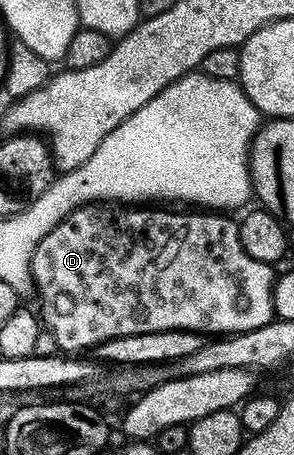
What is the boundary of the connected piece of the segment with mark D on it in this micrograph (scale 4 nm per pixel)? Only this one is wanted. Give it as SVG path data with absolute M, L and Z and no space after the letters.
M99 201L96 203L85 203L83 207L72 209L66 217L60 221L60 225L56 225L56 229L52 229L44 237L44 241L40 241L40 245L36 245L36 253L32 253L32 261L30 262L30 278L34 281L36 288L36 296L38 295L38 303L42 306L40 310L40 322L45 330L54 338L59 352L62 353L86 353L86 350L96 349L104 341L115 339L116 337L132 337L136 333L160 333L161 331L196 331L200 335L207 337L225 337L228 335L239 335L241 331L251 331L257 327L268 325L274 318L274 280L276 271L273 266L265 264L264 261L256 261L244 251L244 247L240 243L240 233L238 232L238 223L226 213L199 213L197 210L178 209L182 211L149 211L146 205L123 205L117 201Z

